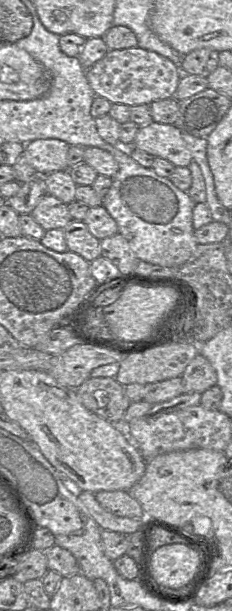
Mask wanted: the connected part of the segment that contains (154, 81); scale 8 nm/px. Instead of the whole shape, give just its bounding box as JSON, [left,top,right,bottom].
[86,46,182,107]

